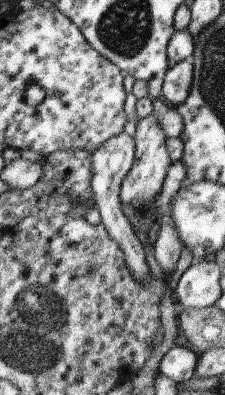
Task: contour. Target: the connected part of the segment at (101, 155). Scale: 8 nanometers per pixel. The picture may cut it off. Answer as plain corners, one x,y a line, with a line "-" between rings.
121,131
119,134
108,138
90,153
90,191
93,195
93,204
100,212
100,223
103,225
106,233
119,245
125,259
125,264
129,273
132,274
133,280
147,283
151,277
145,262
142,246
131,230
129,221
122,214
122,210
120,209
121,201
119,200
119,187
122,178
129,172
132,165
134,150
133,138

